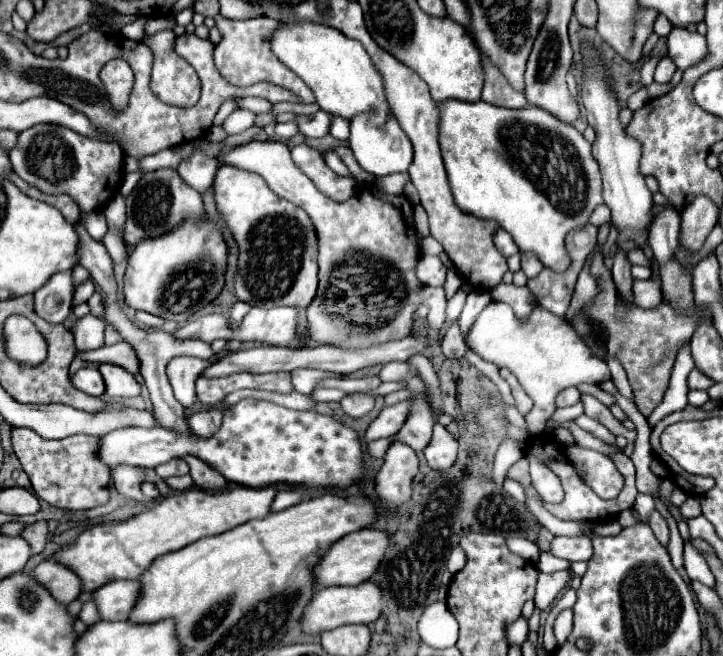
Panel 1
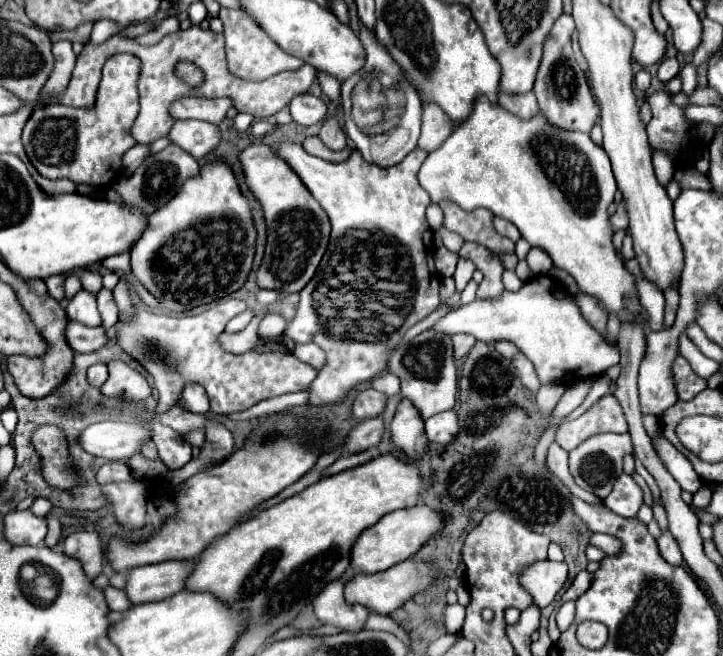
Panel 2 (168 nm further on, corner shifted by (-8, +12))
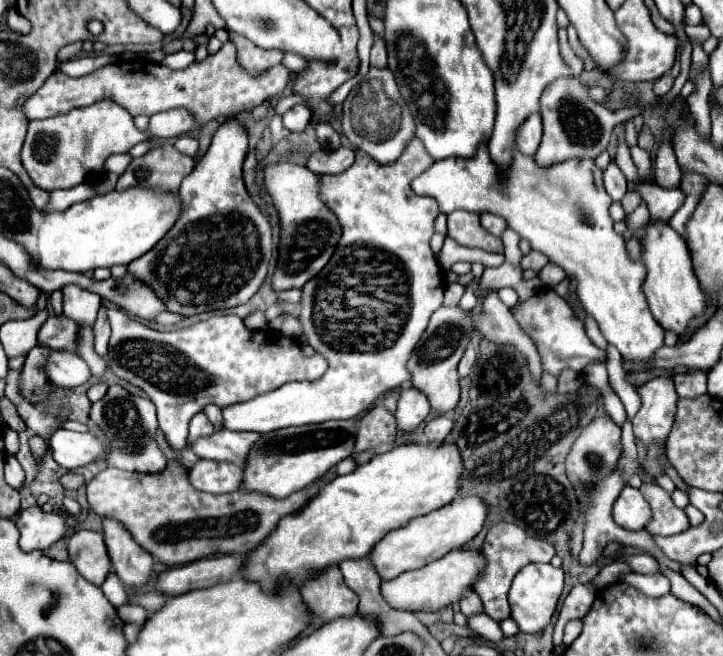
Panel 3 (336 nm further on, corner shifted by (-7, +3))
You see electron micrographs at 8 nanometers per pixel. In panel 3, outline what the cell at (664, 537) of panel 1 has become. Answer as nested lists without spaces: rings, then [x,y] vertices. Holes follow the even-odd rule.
[[[625,575],[623,581],[649,597],[663,597],[669,593],[669,579],[663,575],[645,575],[645,577],[629,577]]]

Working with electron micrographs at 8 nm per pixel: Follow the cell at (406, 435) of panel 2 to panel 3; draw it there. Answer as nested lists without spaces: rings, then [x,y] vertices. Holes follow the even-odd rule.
[[[409,387],[401,391],[399,403],[397,403],[397,411],[395,411],[395,419],[401,431],[413,431],[419,427],[419,423],[429,415],[431,405],[425,397],[423,391]]]

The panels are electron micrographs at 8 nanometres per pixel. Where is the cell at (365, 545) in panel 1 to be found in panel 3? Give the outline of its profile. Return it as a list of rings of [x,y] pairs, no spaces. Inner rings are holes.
[[[475,495],[457,497],[455,501],[445,505],[443,509],[437,509],[437,511],[423,515],[423,517],[417,517],[417,519],[409,521],[407,527],[401,527],[401,529],[387,533],[383,537],[383,541],[379,541],[373,547],[373,551],[369,553],[369,559],[373,561],[377,573],[381,575],[383,581],[395,579],[403,571],[419,569],[435,559],[441,559],[449,551],[459,549],[461,545],[469,543],[483,529],[485,517],[487,517],[487,505],[481,497],[475,497]]]

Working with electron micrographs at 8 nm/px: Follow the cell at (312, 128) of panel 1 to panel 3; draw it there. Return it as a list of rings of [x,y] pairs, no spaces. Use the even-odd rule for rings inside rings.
[[[295,105],[285,113],[283,121],[285,121],[285,127],[289,131],[303,131],[311,123],[311,117],[313,115],[305,105]]]

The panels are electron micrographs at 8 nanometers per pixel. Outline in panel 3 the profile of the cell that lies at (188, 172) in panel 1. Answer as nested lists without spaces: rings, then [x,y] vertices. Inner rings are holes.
[[[181,135],[181,137],[177,137],[177,139],[173,141],[173,145],[175,145],[181,153],[185,153],[185,155],[189,155],[189,157],[195,157],[195,153],[199,151],[199,141],[197,141],[195,137],[191,137],[191,135]]]

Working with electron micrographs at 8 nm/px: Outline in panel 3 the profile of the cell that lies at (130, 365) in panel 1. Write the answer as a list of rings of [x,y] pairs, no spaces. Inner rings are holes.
[[[49,315],[47,321],[41,325],[37,341],[51,349],[75,351],[77,347],[77,325],[65,315]]]

